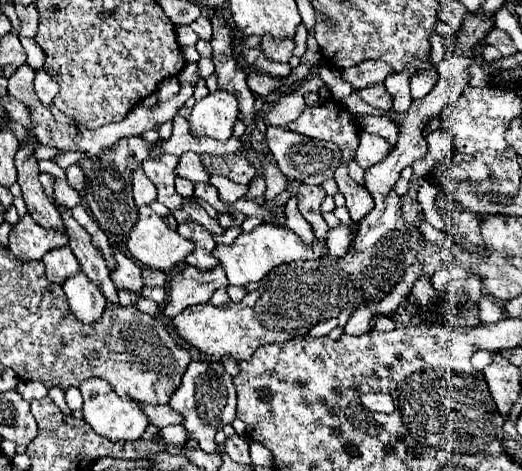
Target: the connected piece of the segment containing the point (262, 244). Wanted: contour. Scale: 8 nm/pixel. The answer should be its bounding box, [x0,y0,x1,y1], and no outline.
[213,224,327,286]

